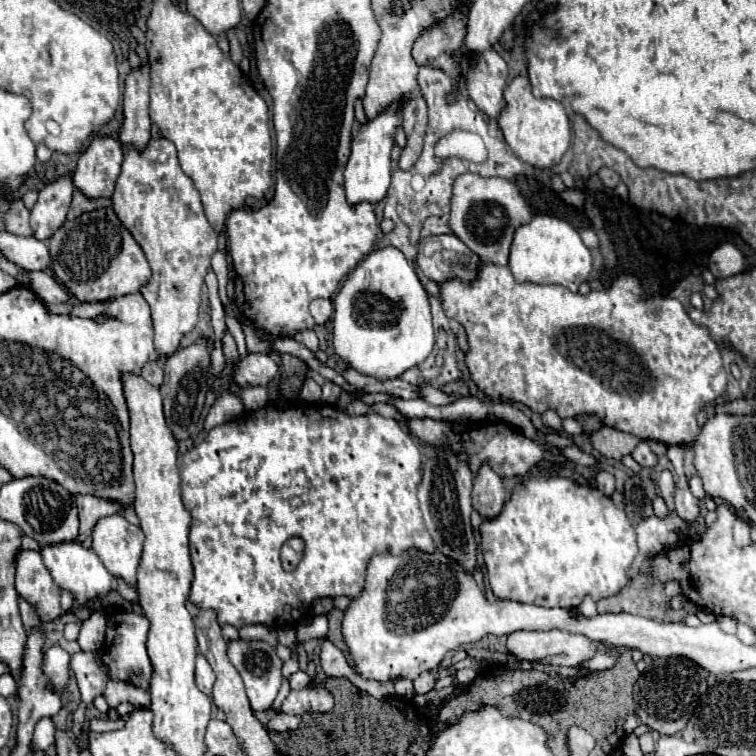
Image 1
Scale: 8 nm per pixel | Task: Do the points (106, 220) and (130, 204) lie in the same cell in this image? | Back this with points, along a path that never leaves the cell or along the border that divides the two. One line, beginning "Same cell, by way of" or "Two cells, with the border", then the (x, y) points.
Two cells, with the border (112, 207), (121, 224), (131, 232), (131, 236), (135, 238), (137, 244), (143, 249), (151, 267), (151, 278), (141, 286), (141, 291)

